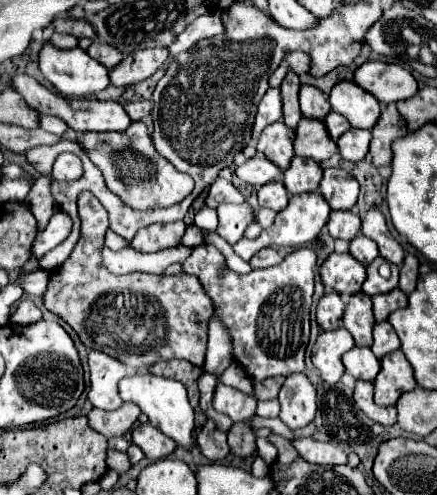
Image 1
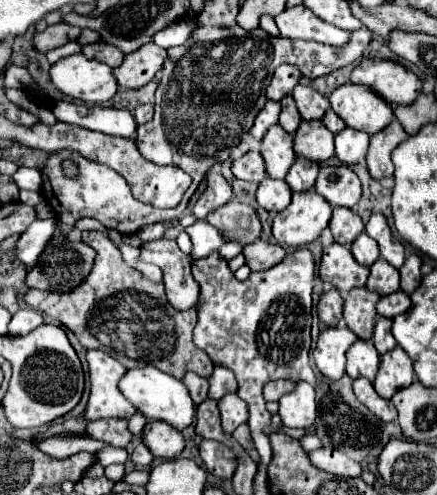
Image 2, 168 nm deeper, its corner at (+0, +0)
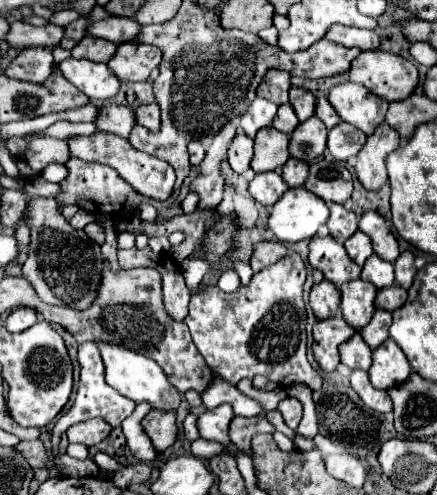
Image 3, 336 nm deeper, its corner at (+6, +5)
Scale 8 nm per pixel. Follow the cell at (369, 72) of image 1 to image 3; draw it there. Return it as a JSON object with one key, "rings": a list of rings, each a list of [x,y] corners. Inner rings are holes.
{"rings":[[[360,52],[352,62],[350,82],[362,84],[388,102],[404,100],[418,84],[418,68],[390,52]]]}

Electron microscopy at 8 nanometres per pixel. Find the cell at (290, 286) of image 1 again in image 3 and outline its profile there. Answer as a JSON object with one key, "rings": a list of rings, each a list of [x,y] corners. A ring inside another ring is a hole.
{"rings":[[[290,252],[276,264],[256,272],[250,284],[240,286],[236,292],[224,294],[216,286],[198,290],[190,300],[190,312],[184,322],[210,370],[230,384],[262,374],[282,386],[308,384],[310,390],[320,390],[322,378],[306,360],[304,280],[304,262],[300,254]]]}

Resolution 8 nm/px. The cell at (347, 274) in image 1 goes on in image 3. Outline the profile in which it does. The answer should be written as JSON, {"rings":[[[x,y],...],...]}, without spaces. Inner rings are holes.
{"rings":[[[316,236],[310,240],[308,246],[310,246],[310,254],[308,254],[310,266],[320,270],[326,280],[334,284],[342,284],[360,278],[362,268],[346,256],[344,246],[332,240],[332,236],[326,238]]]}

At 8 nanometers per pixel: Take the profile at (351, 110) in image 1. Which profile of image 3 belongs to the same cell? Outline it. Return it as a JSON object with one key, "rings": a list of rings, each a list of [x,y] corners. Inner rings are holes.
{"rings":[[[352,82],[334,86],[328,100],[344,122],[356,126],[366,136],[370,136],[376,126],[384,122],[384,114],[388,110],[386,100],[372,96],[372,92],[368,92],[364,86]]]}

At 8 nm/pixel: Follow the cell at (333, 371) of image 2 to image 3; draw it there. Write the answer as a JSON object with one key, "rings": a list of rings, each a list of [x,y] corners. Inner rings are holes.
{"rings":[[[340,316],[318,320],[314,324],[312,350],[314,350],[316,362],[320,364],[322,370],[326,370],[326,372],[336,370],[336,366],[340,364],[338,346],[342,342],[346,342],[348,338],[352,338],[354,332],[356,330],[344,318],[340,318]]]}

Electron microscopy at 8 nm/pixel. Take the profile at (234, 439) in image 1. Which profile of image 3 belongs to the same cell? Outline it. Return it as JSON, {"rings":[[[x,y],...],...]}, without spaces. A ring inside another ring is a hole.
{"rings":[[[256,416],[256,418],[234,418],[230,422],[230,440],[244,452],[250,454],[250,440],[254,434],[262,434],[262,432],[272,432],[274,434],[274,426],[268,422],[266,416]]]}

